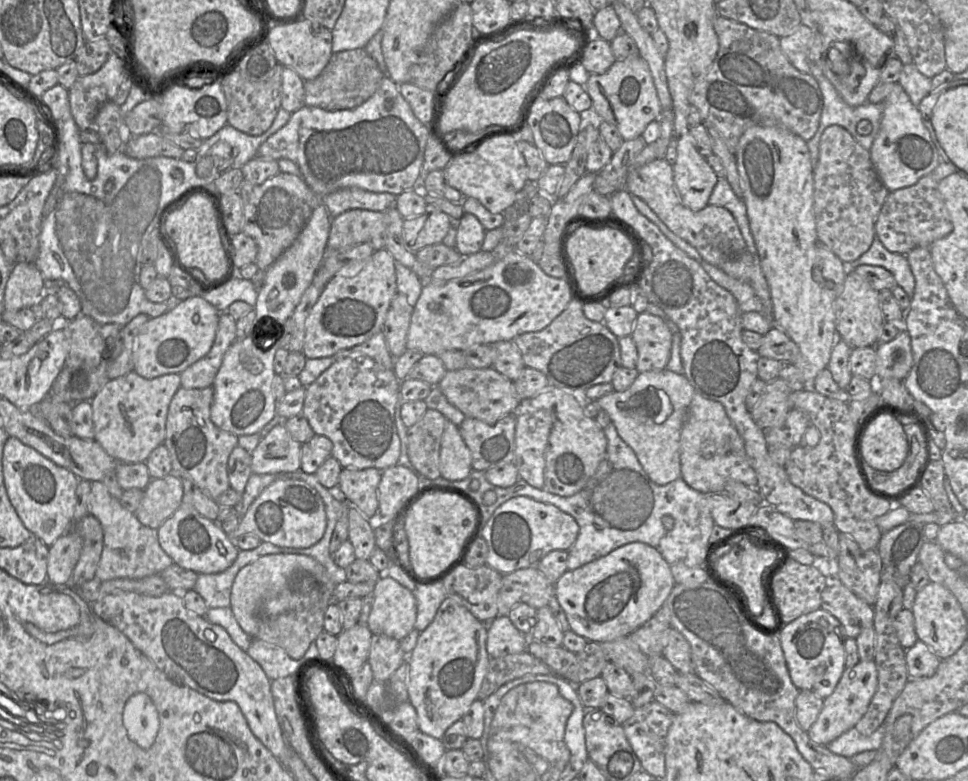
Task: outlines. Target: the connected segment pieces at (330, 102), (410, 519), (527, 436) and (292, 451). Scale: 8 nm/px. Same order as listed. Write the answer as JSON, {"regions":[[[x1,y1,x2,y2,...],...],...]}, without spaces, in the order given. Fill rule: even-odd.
{"regions":[[[364,48,333,53,318,77,304,81,304,105,327,111,354,109,375,93,383,78,384,73]],[[438,491,425,494,411,507,402,523,408,541,410,566,420,577,435,576,446,572,465,556,481,524,478,505,472,498]],[[545,410,527,412,517,417,515,429,515,459,520,479,543,489,545,450,553,418]],[[282,422,273,427,250,453,252,474,293,472,301,466,302,443,293,439]]]}

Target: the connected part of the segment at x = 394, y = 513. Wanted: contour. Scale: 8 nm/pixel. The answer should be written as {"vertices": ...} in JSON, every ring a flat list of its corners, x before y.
{"vertices":[[396,464,382,470,378,485,378,502,381,522,400,522,406,515,413,500,426,488,412,470]]}

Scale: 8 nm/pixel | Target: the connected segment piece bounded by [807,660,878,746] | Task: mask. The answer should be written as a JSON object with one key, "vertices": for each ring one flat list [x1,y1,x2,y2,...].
{"vertices":[[860,660,855,666,846,668,833,693,824,699,823,708,817,720,807,731,810,740,820,746,826,746,853,729,866,713,877,685,878,671,874,662]]}

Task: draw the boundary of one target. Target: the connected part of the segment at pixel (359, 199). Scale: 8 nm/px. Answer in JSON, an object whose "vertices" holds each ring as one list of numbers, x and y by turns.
{"vertices":[[344,188,322,197,322,203,333,218,352,209,386,211,394,206,396,198,397,195,389,192]]}

